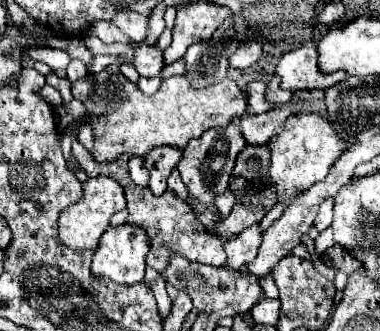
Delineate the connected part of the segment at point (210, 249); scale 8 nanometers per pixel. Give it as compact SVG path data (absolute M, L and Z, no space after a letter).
M78 141L72 143L72 155L76 157L78 165L88 173L88 177L94 177L94 173L104 173L114 177L126 191L126 201L128 201L128 223L132 225L140 225L146 229L146 233L152 239L152 261L148 261L148 267L162 271L168 265L168 257L170 257L170 249L176 255L182 255L190 261L198 261L198 263L212 265L214 267L222 267L226 265L226 253L224 253L224 243L218 237L208 235L208 231L200 225L200 221L194 219L190 207L186 201L182 201L176 193L166 191L164 195L156 197L154 193L150 193L148 187L138 187L130 181L128 175L128 157L120 155L114 163L96 163L92 159L92 155L88 153L88 149L84 145L80 145Z

